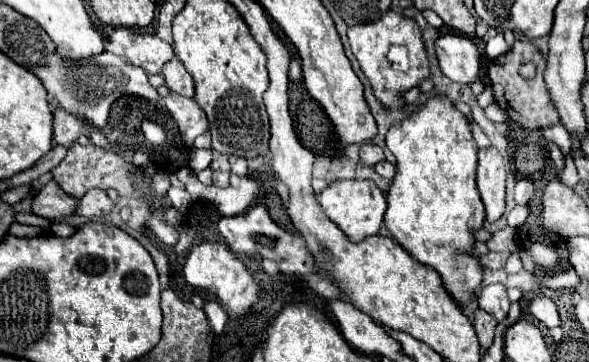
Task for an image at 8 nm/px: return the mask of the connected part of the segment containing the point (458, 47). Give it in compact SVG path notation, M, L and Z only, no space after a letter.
M445 34L435 40L435 58L441 72L461 84L471 84L479 78L479 52L469 38Z

